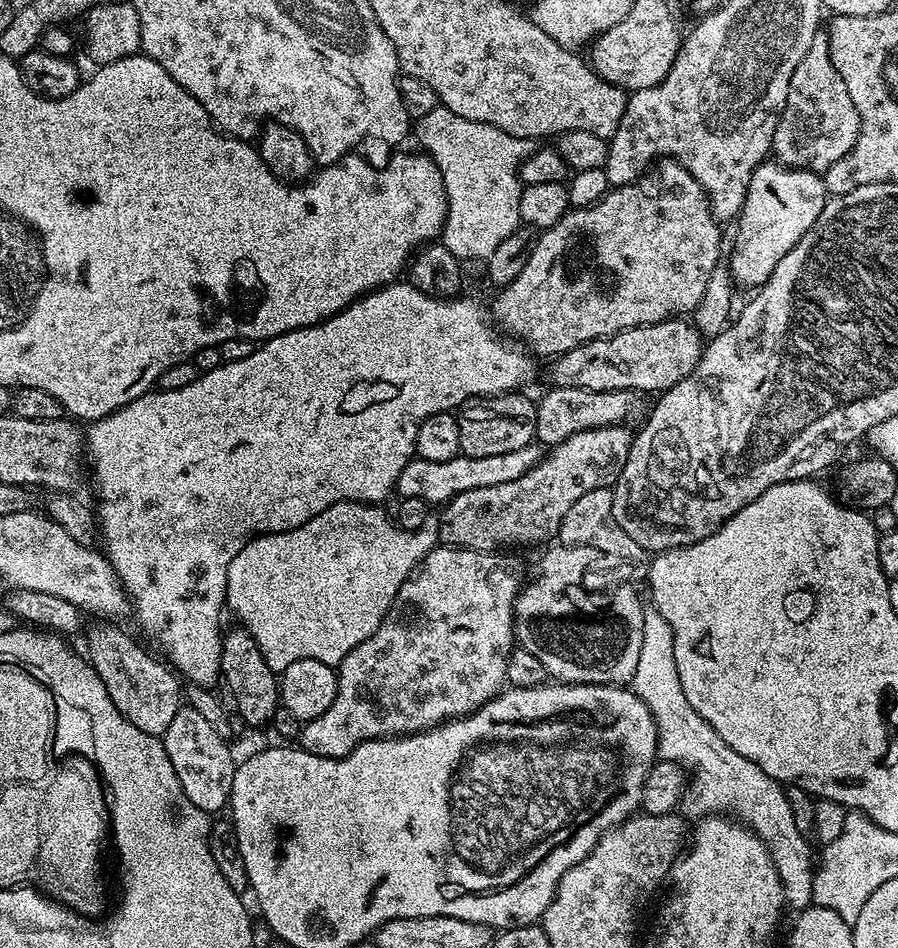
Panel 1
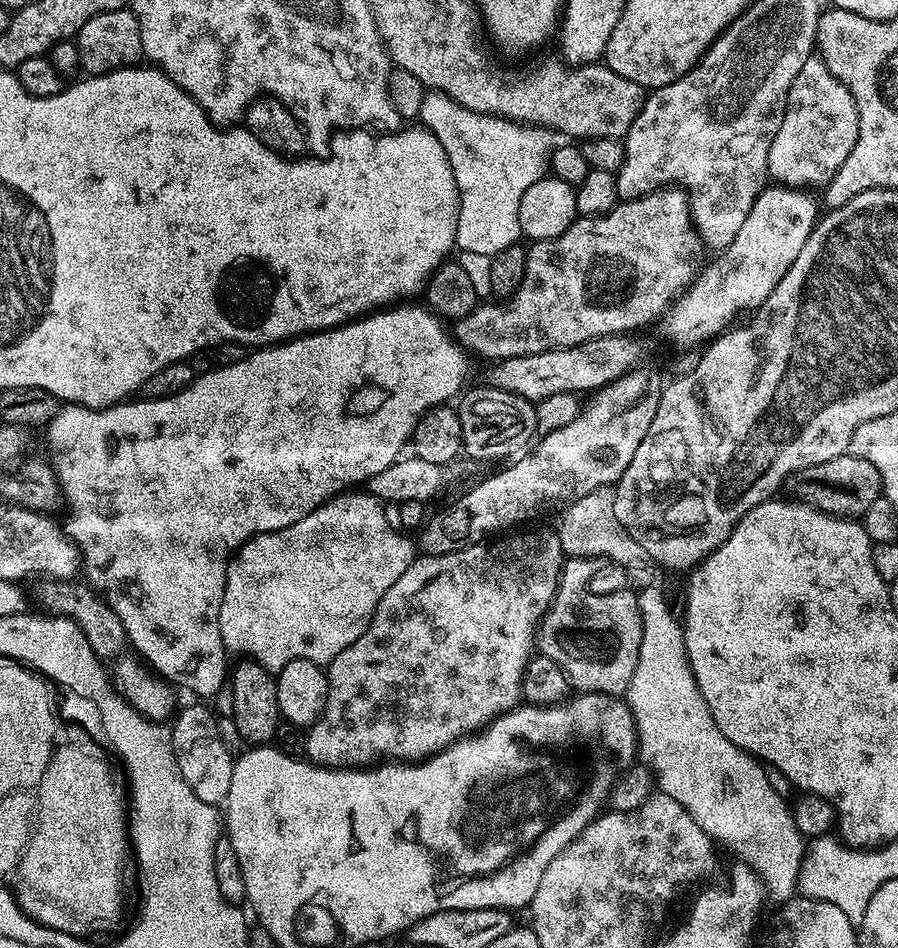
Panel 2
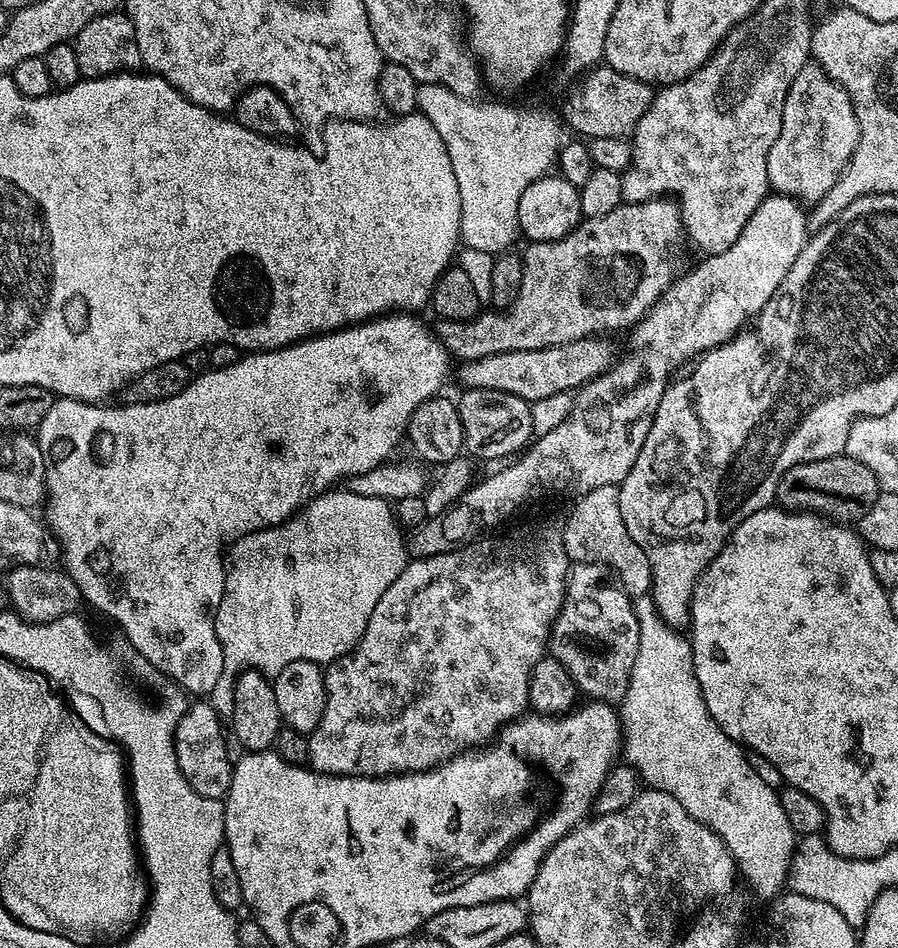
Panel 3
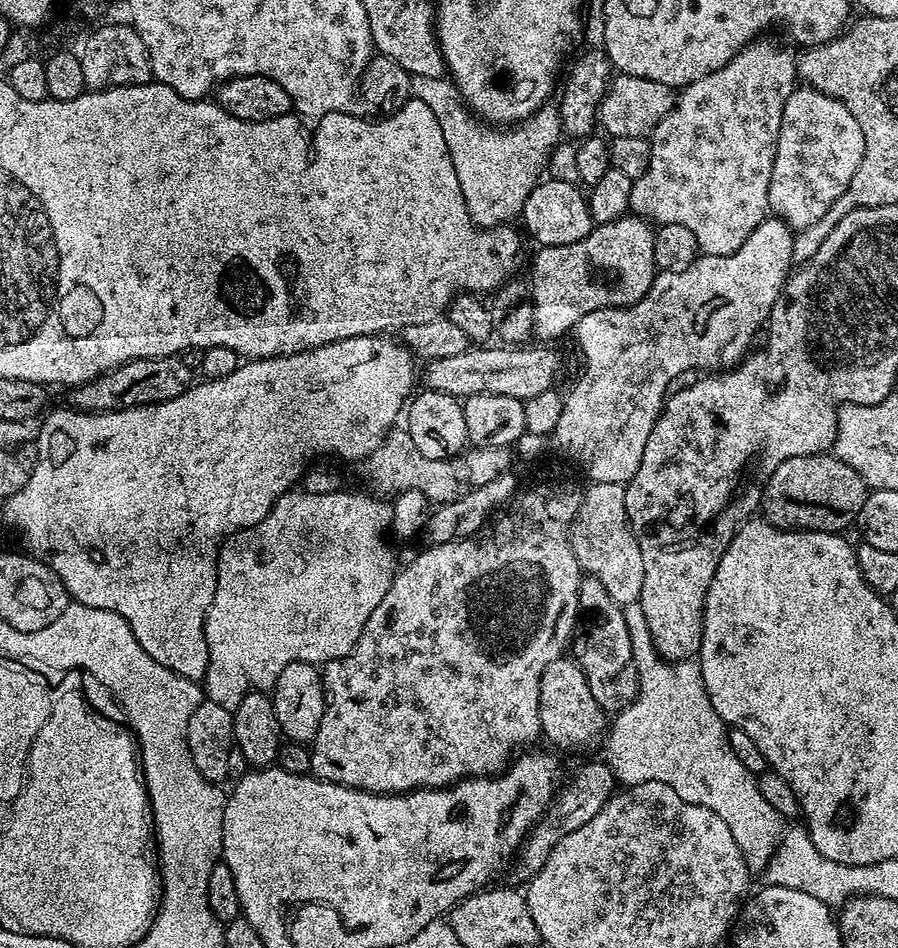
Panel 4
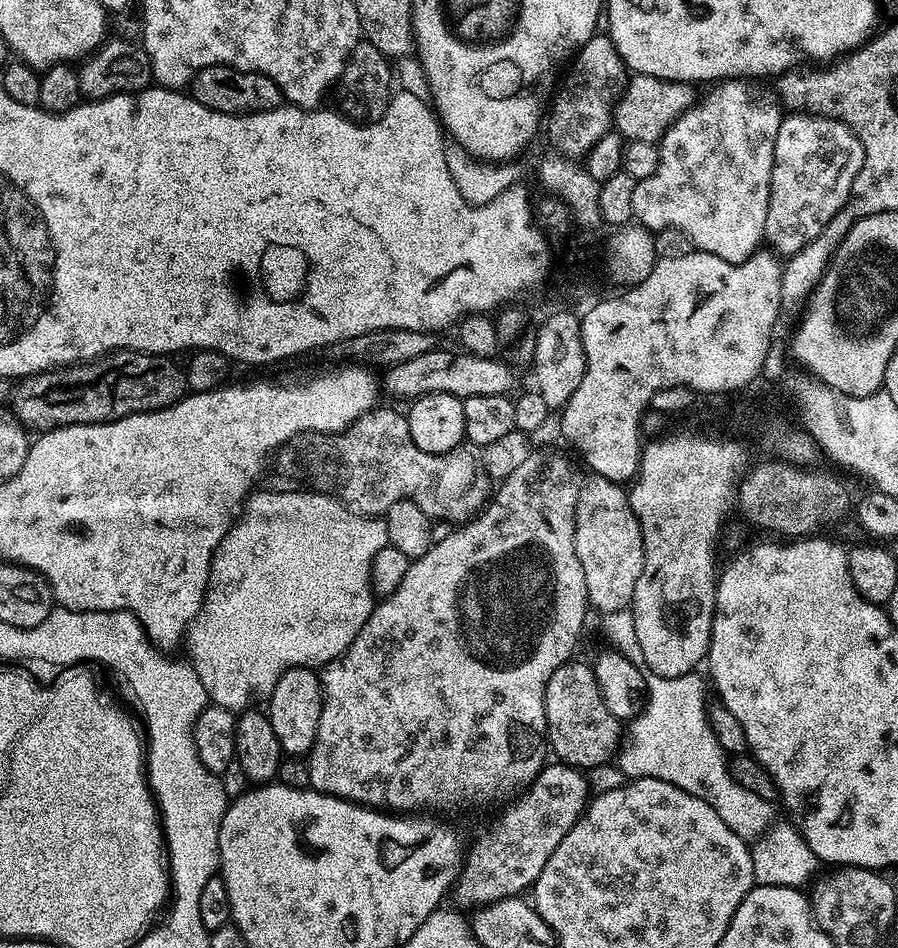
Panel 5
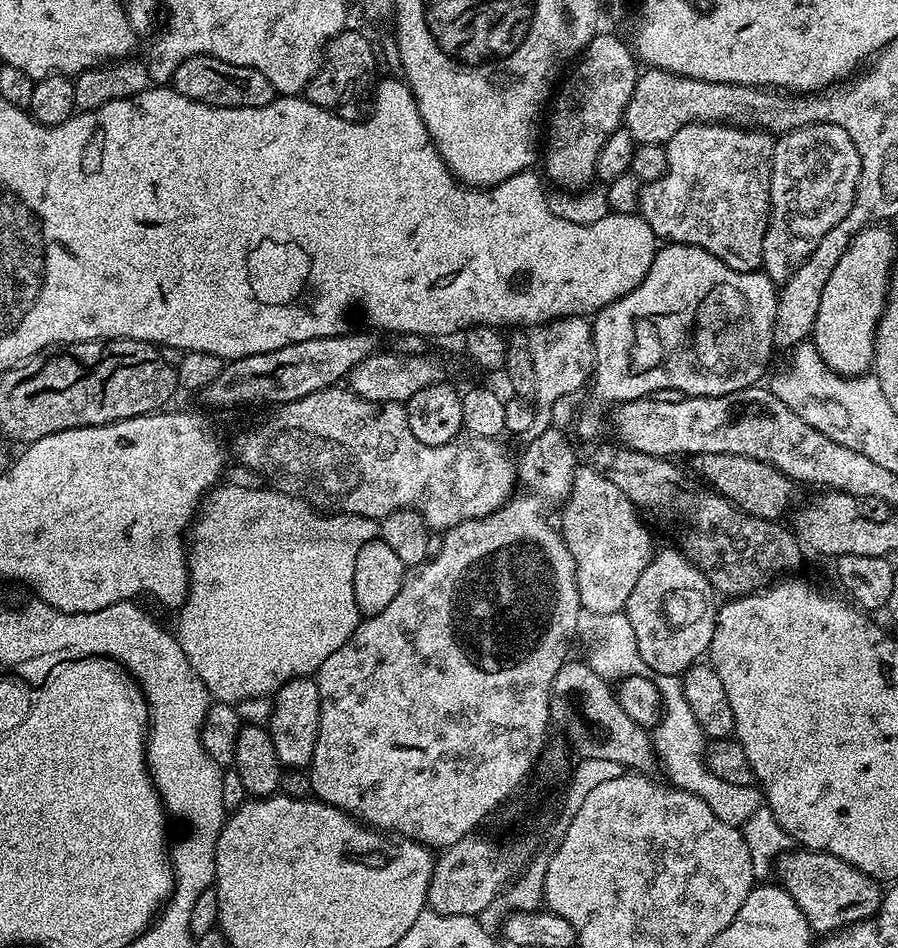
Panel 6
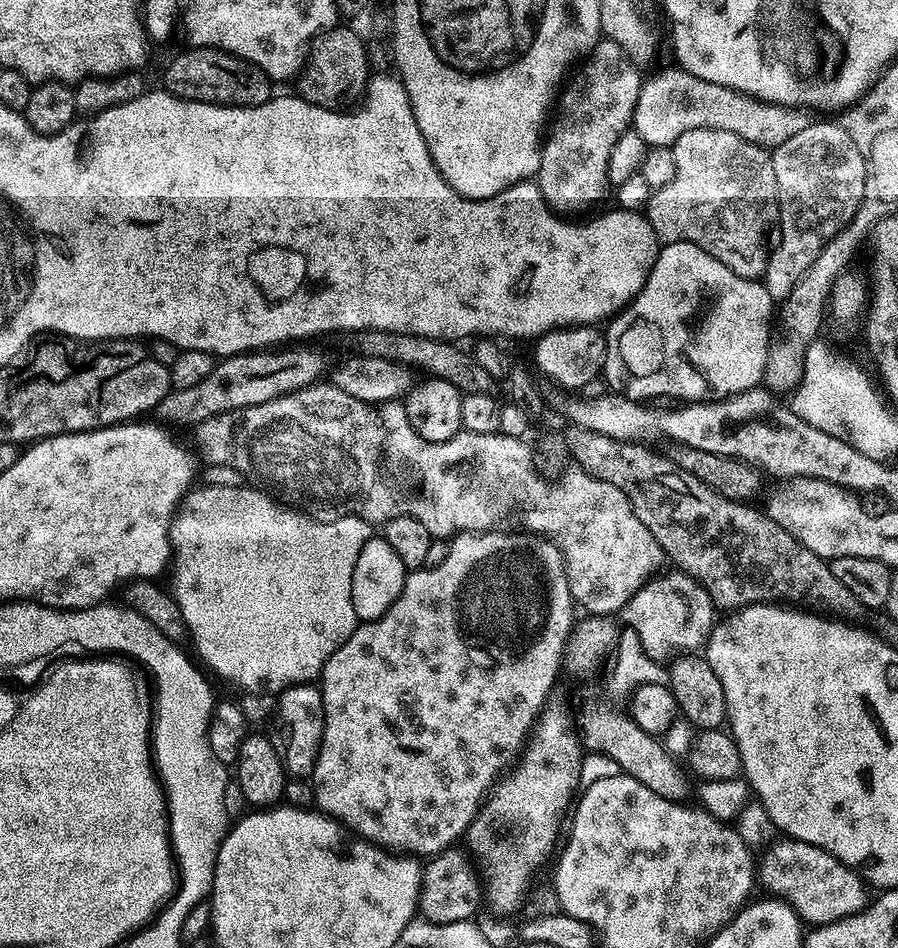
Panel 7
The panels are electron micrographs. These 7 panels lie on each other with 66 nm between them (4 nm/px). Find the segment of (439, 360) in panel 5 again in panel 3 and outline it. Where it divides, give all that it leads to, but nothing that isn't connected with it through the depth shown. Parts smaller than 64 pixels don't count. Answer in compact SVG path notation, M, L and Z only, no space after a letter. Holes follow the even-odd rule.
M603 339L575 340L569 344L550 346L542 350L516 350L463 361L459 365L459 387L464 390L502 390L529 402L546 398L549 394L575 393L591 380L597 380L614 363L611 346L603 344L600 340Z

